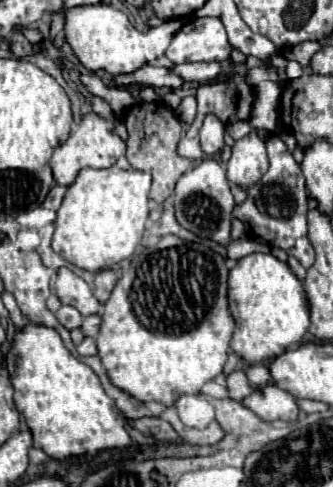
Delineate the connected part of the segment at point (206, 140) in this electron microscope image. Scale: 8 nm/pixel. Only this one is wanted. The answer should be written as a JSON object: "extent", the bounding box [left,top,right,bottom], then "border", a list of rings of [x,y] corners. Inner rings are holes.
{"extent":[200,115,224,155],"border":[[[206,115],[200,129],[200,145],[206,155],[214,155],[224,147],[224,123],[216,115]]]}

